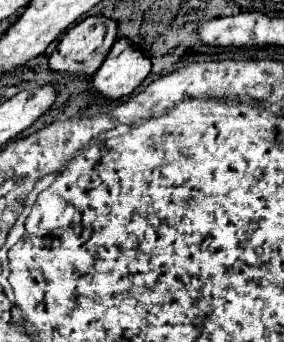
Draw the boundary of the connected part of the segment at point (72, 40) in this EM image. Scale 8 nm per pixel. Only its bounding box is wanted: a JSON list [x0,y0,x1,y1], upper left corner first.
[48,16,116,76]

